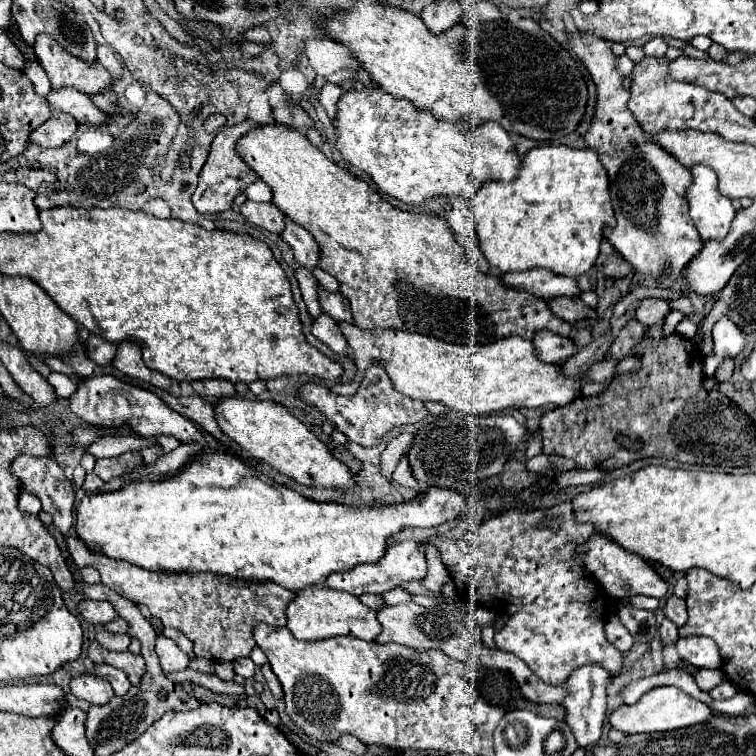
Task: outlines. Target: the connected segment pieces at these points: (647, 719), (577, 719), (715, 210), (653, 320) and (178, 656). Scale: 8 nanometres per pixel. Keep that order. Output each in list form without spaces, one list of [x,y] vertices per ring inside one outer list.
[[[656,687],[648,693],[644,693],[640,697],[640,701],[636,705],[622,705],[618,707],[612,715],[610,715],[610,725],[622,733],[656,733],[656,731],[672,731],[672,729],[682,729],[682,727],[690,727],[690,725],[698,725],[708,721],[708,717],[712,717],[712,711],[706,703],[686,695],[682,689],[678,687]]]
[[[584,665],[580,669],[574,669],[566,681],[556,685],[558,689],[566,691],[560,705],[566,709],[566,723],[572,727],[572,733],[580,747],[594,745],[602,735],[602,727],[604,727],[604,719],[606,719],[608,681],[610,681],[610,673],[606,669],[602,669],[600,665]]]
[[[694,165],[690,169],[692,185],[686,189],[686,201],[690,207],[690,217],[700,233],[706,239],[722,239],[730,229],[730,221],[736,211],[732,201],[718,191],[716,173],[706,165]]]
[[[642,299],[636,307],[634,319],[648,327],[648,325],[660,323],[668,313],[670,313],[670,309],[664,299]]]
[[[164,635],[156,637],[156,653],[158,653],[160,665],[166,673],[182,671],[190,665],[190,657],[184,651],[180,651],[180,647],[172,639],[168,639]]]

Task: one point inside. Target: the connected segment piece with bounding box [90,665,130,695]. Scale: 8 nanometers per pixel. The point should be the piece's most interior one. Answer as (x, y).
(118, 678)

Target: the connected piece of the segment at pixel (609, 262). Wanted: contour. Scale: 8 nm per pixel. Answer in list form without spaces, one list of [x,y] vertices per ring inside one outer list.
[[[604,239],[600,245],[600,257],[596,259],[596,269],[602,271],[606,277],[620,279],[632,271],[632,265],[612,247],[608,239]]]

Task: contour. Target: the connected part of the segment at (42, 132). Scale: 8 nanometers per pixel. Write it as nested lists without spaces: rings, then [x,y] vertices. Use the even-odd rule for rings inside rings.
[[[52,111],[50,119],[38,129],[34,129],[34,133],[30,133],[30,143],[40,147],[62,147],[72,139],[76,129],[78,125],[74,117],[62,111]]]

